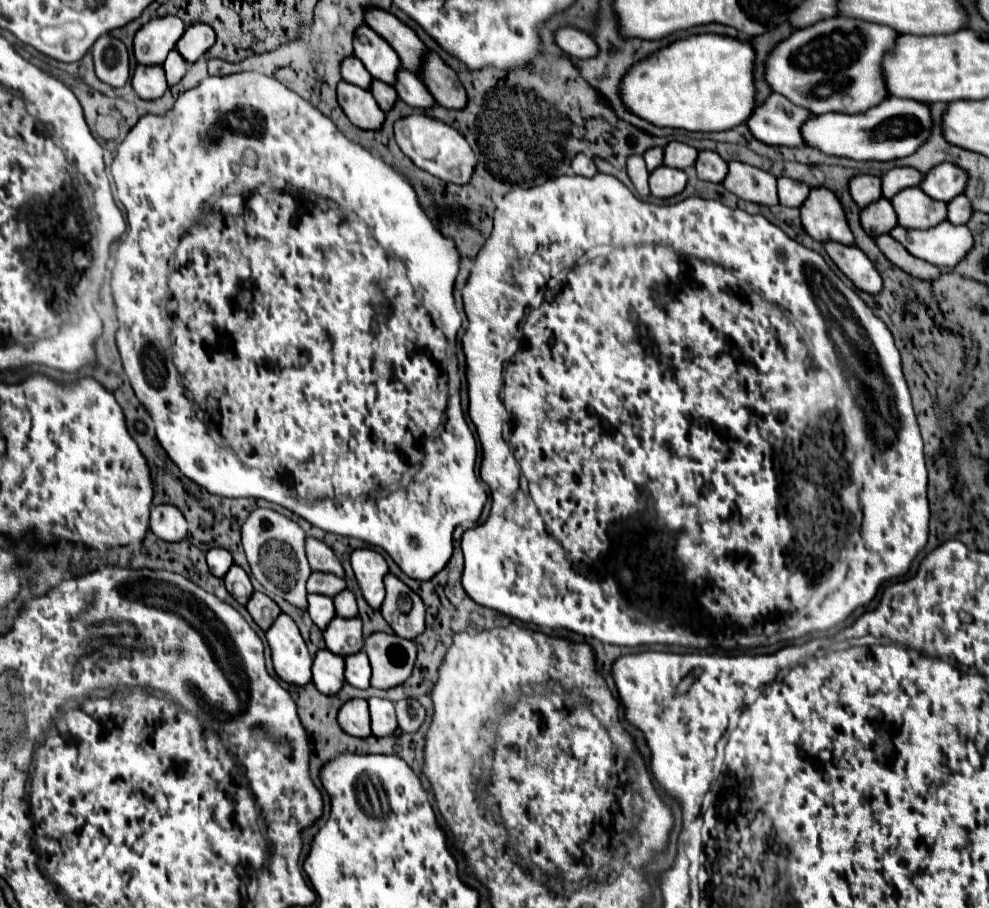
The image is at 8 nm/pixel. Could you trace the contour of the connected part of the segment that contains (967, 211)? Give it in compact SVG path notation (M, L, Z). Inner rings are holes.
M965 194L955 196L955 200L949 202L947 220L951 220L953 224L967 224L971 220L971 216L973 216L973 204Z

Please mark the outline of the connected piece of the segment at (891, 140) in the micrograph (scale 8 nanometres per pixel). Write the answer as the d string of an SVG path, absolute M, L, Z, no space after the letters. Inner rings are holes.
M889 96L875 108L861 114L829 112L815 116L803 124L803 136L807 146L819 148L825 154L847 156L853 160L895 160L909 156L923 146L931 136L931 128L931 110L925 102Z

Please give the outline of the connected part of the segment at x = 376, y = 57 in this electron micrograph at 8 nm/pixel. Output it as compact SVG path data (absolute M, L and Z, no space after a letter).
M359 26L355 30L353 38L355 56L363 62L363 66L369 70L369 74L385 84L395 82L395 74L401 66L399 56L395 50L369 26Z

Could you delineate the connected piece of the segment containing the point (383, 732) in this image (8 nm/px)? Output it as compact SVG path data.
M371 698L369 712L371 712L371 730L375 736L391 736L399 728L393 702L383 698Z

